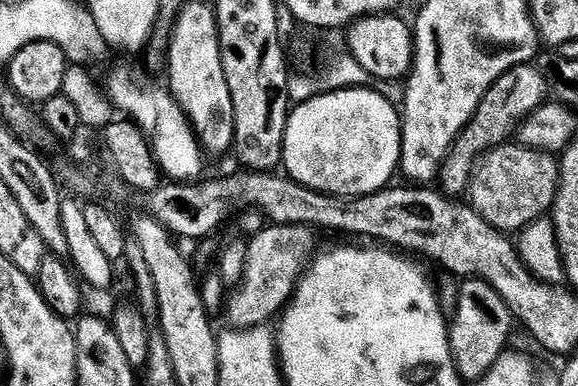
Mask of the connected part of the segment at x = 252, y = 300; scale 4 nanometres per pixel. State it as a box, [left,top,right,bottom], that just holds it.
[226,223,318,330]

